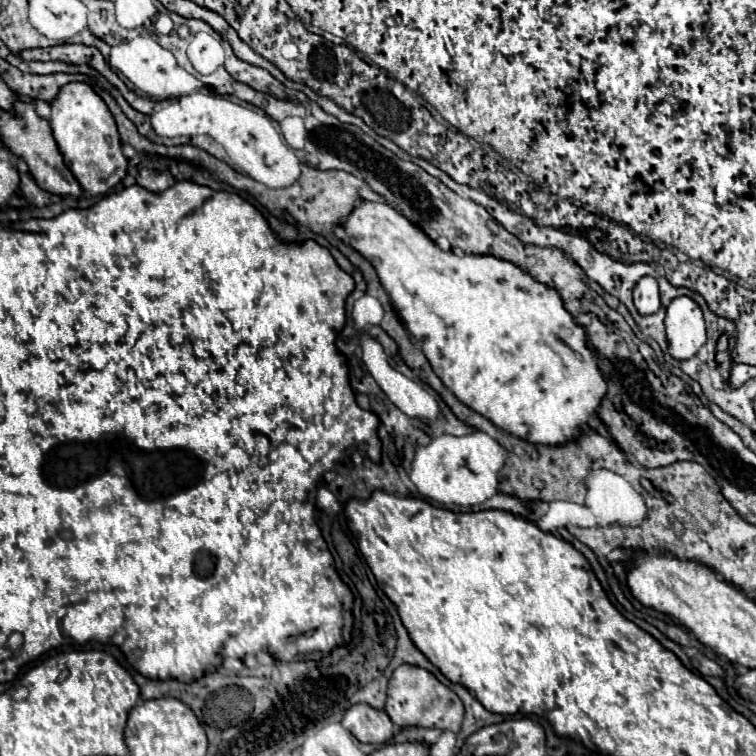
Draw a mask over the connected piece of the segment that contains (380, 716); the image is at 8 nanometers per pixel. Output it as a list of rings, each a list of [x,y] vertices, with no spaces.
[[[354,704],[346,710],[342,726],[364,744],[386,744],[394,734],[394,724],[384,710],[374,710],[368,704]]]

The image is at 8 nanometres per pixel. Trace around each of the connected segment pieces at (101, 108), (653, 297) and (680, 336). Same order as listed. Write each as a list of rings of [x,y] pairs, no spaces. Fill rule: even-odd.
[[[68,82],[60,88],[50,106],[50,126],[66,168],[74,174],[86,194],[98,196],[110,192],[116,184],[124,180],[128,160],[122,154],[116,122],[104,100],[92,90],[90,84]]]
[[[644,276],[636,286],[634,286],[634,306],[640,314],[648,316],[660,310],[660,292],[658,292],[658,282],[652,276]]]
[[[678,296],[666,308],[668,354],[674,360],[688,360],[706,344],[706,326],[700,306],[686,296]]]

